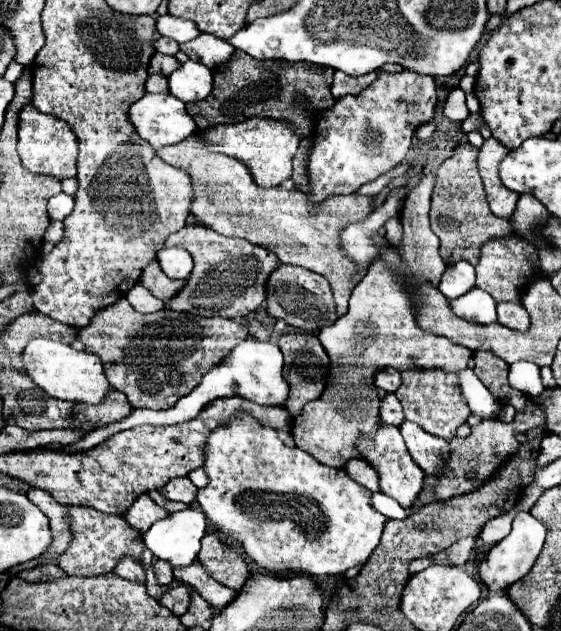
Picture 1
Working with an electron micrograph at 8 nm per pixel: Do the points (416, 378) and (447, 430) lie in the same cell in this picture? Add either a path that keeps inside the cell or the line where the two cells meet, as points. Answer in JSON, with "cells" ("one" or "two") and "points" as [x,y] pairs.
{"cells":"one","points":[[413,389],[431,427]]}

